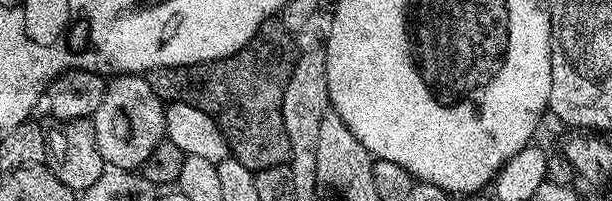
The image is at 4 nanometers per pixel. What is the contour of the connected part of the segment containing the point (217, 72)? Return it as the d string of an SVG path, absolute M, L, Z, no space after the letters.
M272 18L260 25L248 45L233 51L228 57L192 65L157 67L145 72L144 77L159 99L193 105L208 113L208 117L212 117L224 133L230 155L238 159L240 165L257 173L269 167L283 166L290 158L282 102L288 77L292 77L295 58L294 37L288 36L277 18Z

